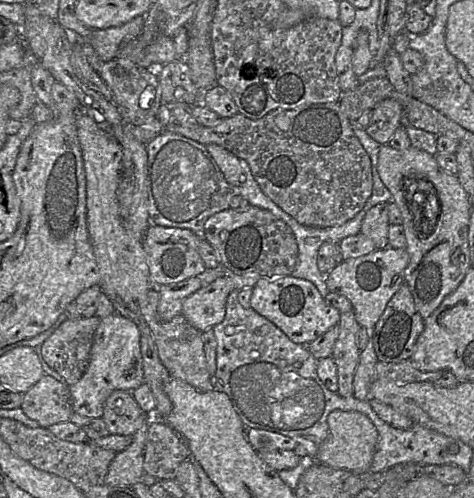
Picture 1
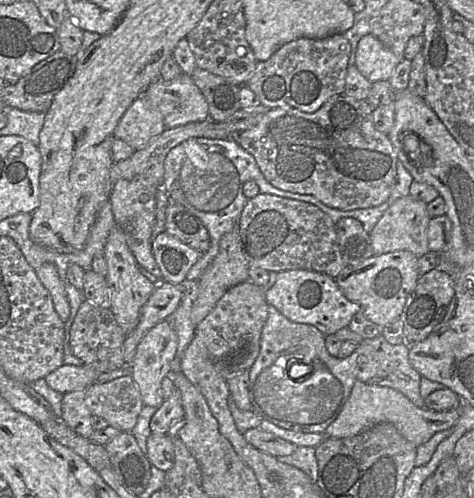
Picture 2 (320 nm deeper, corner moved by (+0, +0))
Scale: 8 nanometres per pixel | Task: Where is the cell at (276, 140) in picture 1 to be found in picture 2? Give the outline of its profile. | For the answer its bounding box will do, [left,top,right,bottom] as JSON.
[232,94,398,211]

